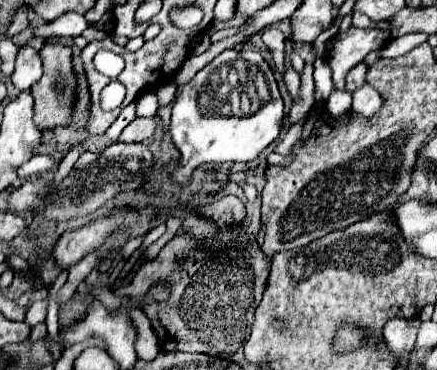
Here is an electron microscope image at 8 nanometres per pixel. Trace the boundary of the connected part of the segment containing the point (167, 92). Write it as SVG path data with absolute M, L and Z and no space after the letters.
M167 81L167 83L163 83L159 89L157 89L157 93L159 93L159 107L165 107L165 105L169 105L171 103L171 99L173 99L173 95L175 95L175 83L173 81Z

